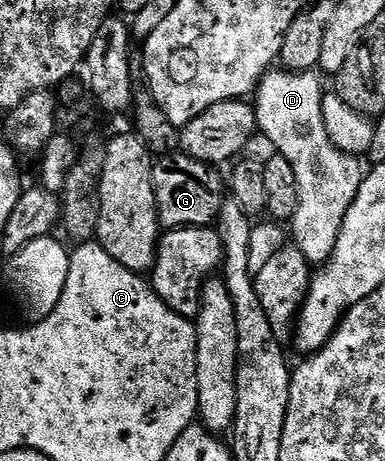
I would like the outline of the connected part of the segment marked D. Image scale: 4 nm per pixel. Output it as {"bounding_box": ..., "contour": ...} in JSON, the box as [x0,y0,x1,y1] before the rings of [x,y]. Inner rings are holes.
{"bounding_box":[254,68,366,264],"contour":[[[283,68],[269,69],[267,73],[265,73],[264,76],[260,79],[254,90],[254,97],[256,96],[256,102],[254,101],[254,117],[256,119],[259,133],[261,135],[264,133],[265,140],[273,146],[271,149],[275,151],[275,153],[281,154],[281,156],[283,156],[284,159],[286,159],[286,161],[288,161],[290,164],[290,168],[294,170],[294,180],[296,181],[297,188],[297,200],[296,211],[292,214],[290,219],[290,225],[292,225],[292,234],[290,230],[291,241],[294,243],[296,248],[301,250],[302,256],[307,258],[309,263],[320,264],[329,257],[332,247],[335,246],[336,236],[340,231],[342,220],[344,219],[344,211],[348,210],[358,188],[360,187],[360,183],[364,181],[366,174],[363,169],[360,171],[361,159],[359,157],[347,154],[341,150],[337,150],[334,143],[329,141],[327,135],[324,134],[322,127],[322,93],[320,94],[320,82],[315,78],[314,75],[315,73],[312,72],[293,72]]]}

